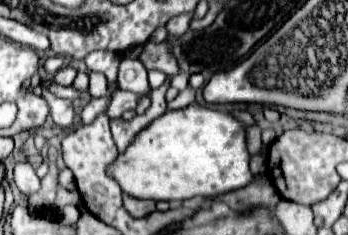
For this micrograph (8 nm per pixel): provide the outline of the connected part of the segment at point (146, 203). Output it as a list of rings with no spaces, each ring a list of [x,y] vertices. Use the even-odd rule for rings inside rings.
[[[124,194],[124,208],[132,216],[146,216],[156,208],[156,202],[154,200],[138,200],[138,198],[132,198],[130,194]]]

